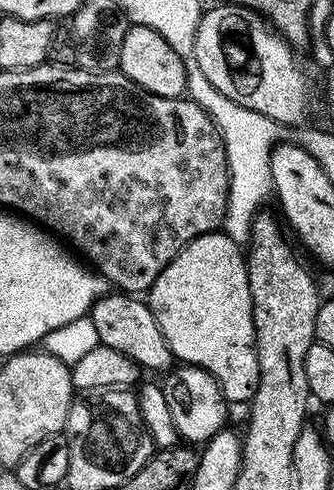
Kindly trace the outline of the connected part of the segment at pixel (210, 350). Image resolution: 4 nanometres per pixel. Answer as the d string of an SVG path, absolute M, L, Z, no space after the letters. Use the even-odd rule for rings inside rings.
M226 232L202 234L194 238L188 246L181 248L181 252L163 269L161 276L157 276L149 291L149 305L157 320L157 328L161 328L161 336L165 336L165 344L180 363L209 372L228 403L250 403L259 386L259 365L247 260L240 243L234 242Z

